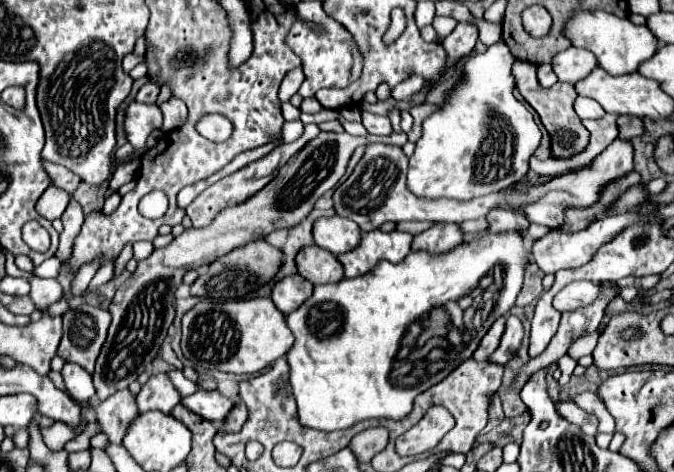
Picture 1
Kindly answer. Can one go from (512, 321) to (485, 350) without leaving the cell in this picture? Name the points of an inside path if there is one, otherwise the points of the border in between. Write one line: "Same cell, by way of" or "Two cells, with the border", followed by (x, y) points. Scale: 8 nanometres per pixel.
Two cells, with the border (490, 360), (491, 355), (497, 350), (501, 342), (507, 316)

